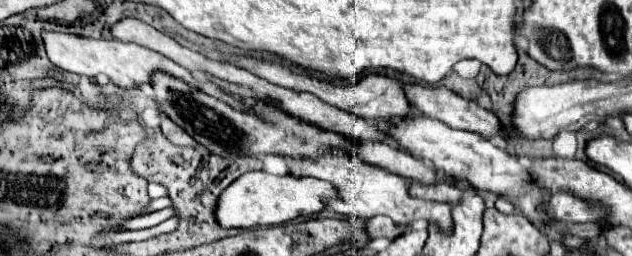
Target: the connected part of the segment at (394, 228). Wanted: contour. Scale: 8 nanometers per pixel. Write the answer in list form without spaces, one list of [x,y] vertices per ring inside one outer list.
[[[373,217],[367,223],[367,233],[375,239],[375,237],[387,237],[387,239],[395,239],[399,235],[403,235],[405,229],[399,229],[399,225],[395,225],[389,217]]]

